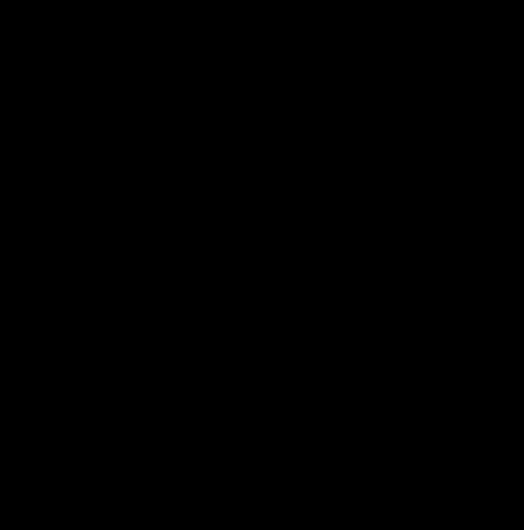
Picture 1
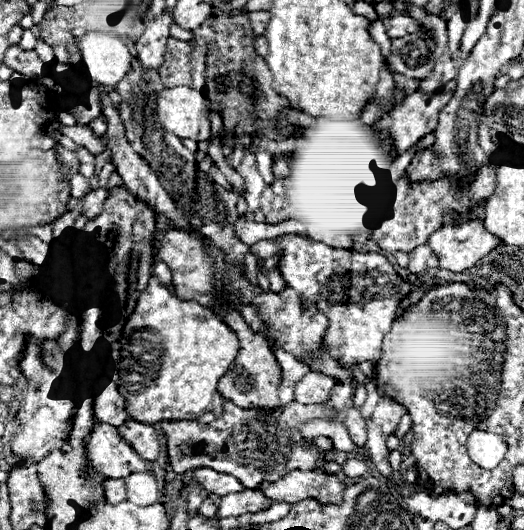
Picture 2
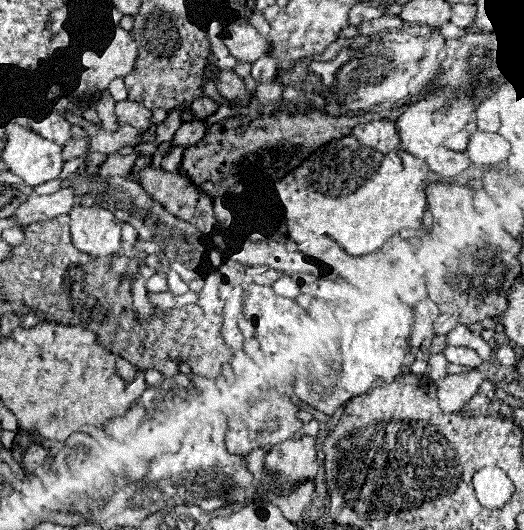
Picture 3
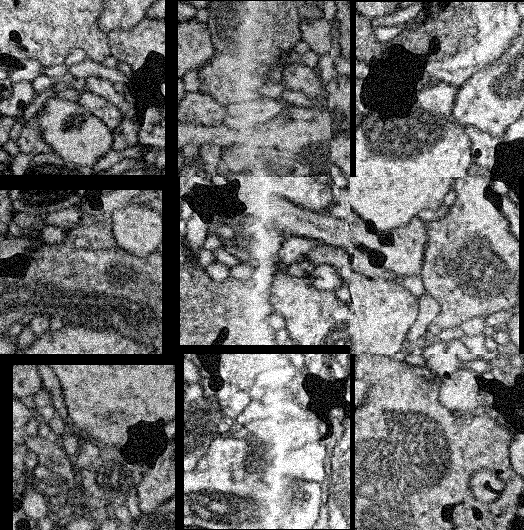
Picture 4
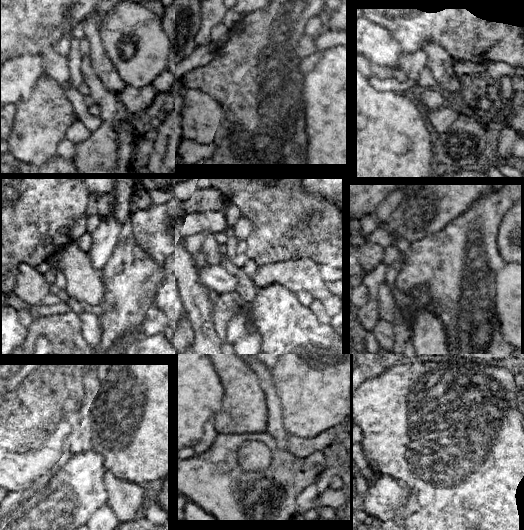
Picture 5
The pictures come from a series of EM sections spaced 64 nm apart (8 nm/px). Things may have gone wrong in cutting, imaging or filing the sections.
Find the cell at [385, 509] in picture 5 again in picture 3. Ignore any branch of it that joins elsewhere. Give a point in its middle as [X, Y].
[454, 391]

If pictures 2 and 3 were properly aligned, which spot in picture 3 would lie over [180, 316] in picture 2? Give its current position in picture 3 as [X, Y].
[301, 217]

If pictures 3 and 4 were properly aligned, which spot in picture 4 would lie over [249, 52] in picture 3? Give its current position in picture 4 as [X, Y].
[319, 40]

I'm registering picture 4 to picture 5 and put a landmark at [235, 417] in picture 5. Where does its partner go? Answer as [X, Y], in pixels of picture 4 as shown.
[408, 240]

